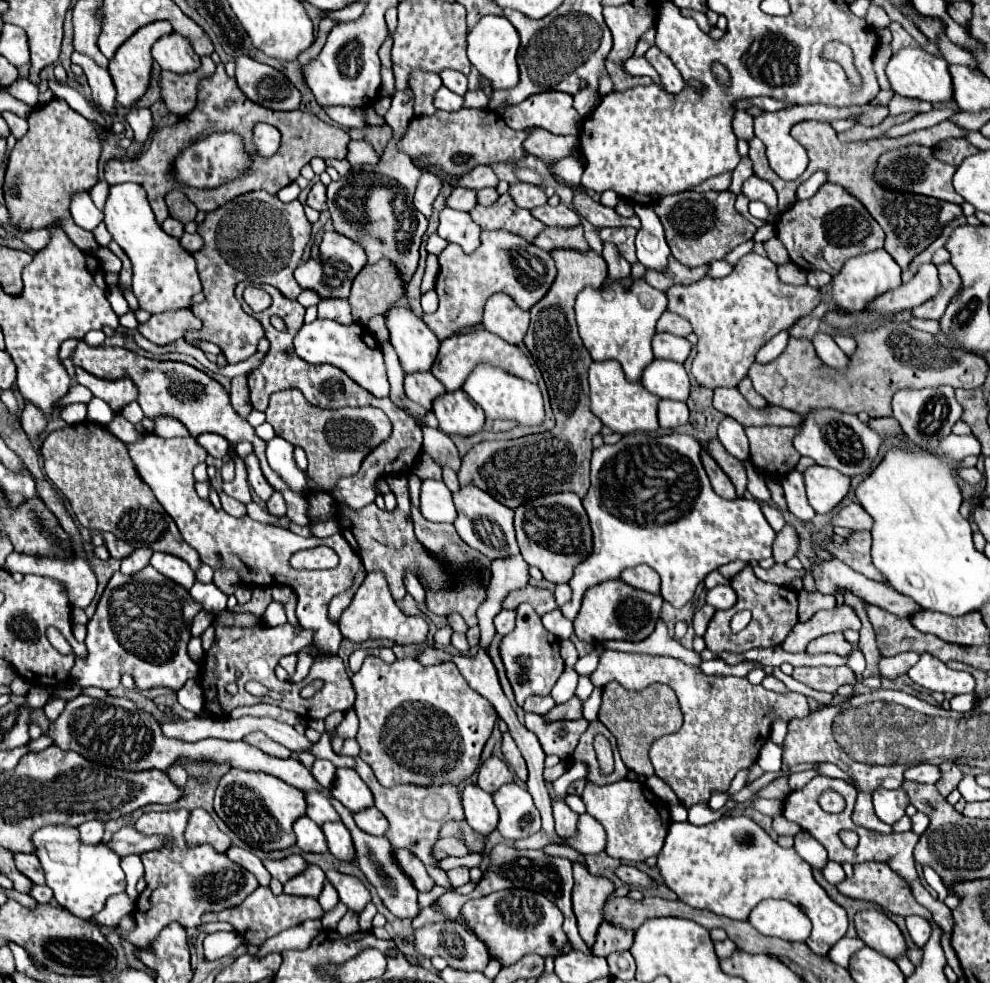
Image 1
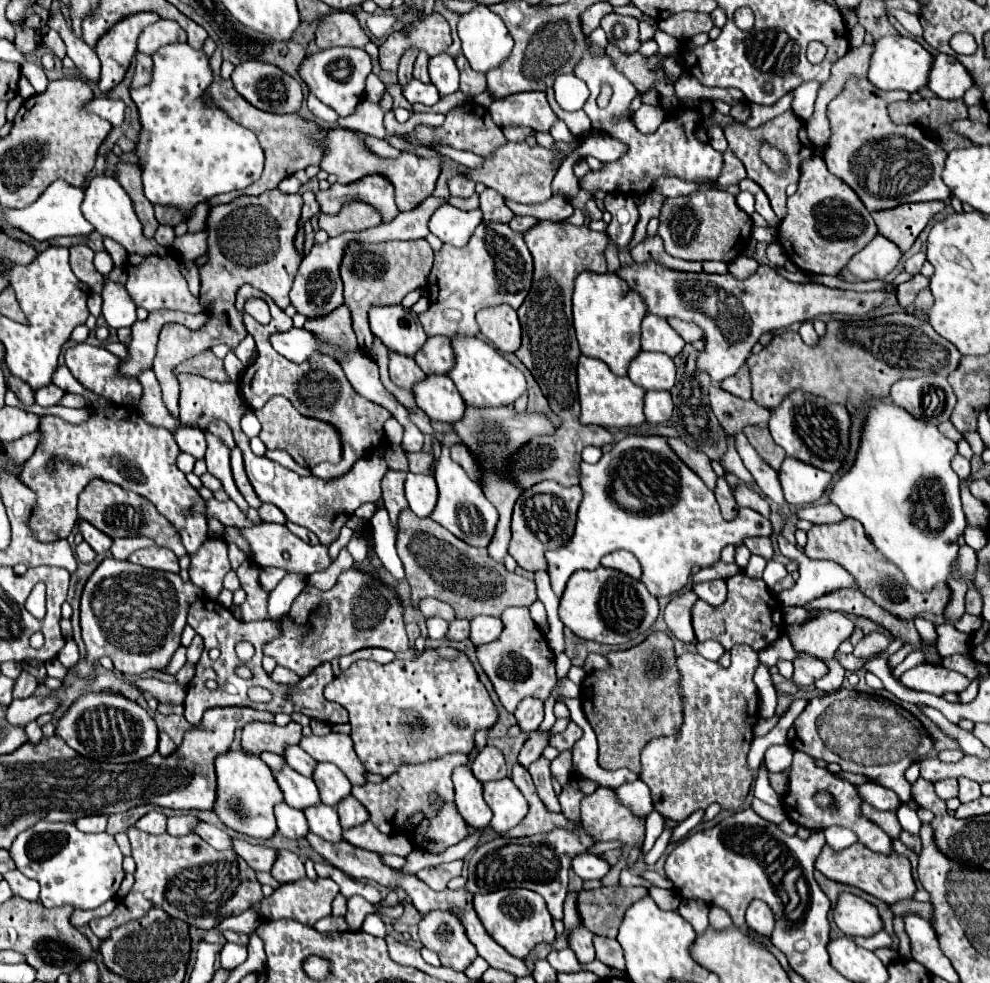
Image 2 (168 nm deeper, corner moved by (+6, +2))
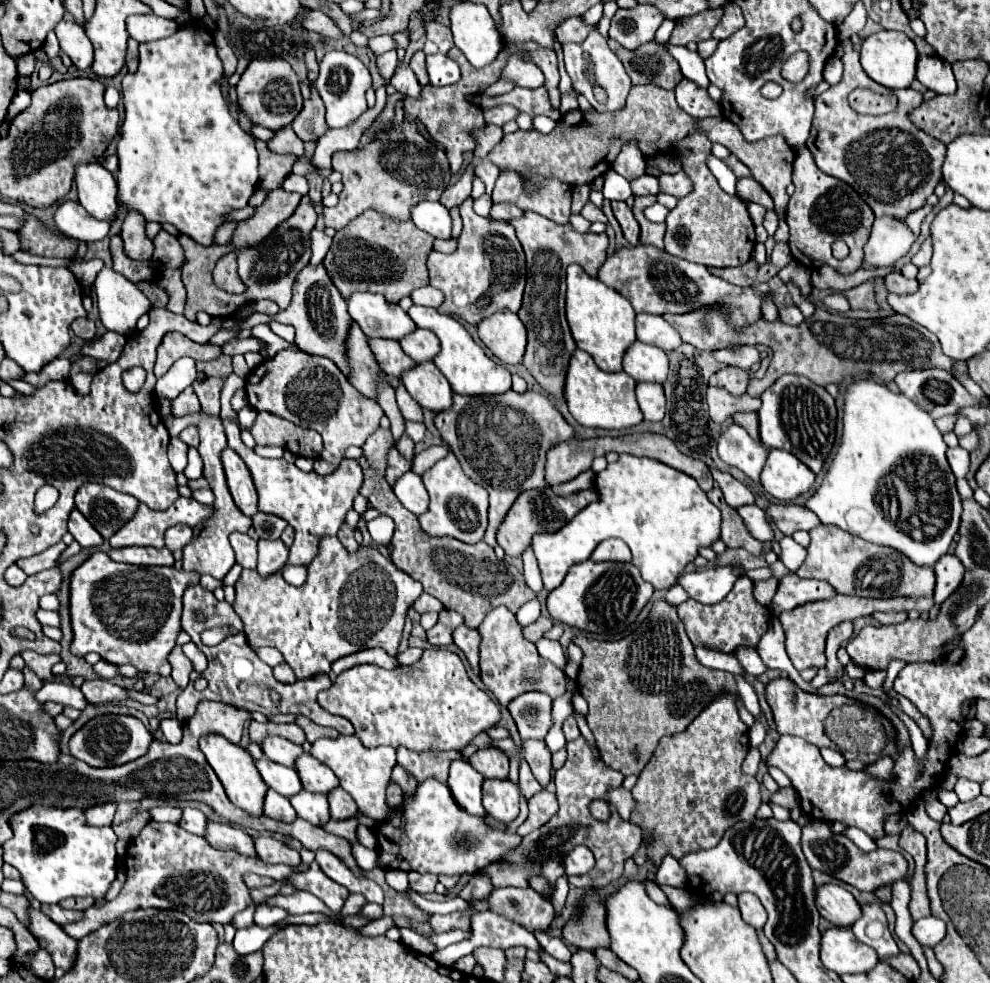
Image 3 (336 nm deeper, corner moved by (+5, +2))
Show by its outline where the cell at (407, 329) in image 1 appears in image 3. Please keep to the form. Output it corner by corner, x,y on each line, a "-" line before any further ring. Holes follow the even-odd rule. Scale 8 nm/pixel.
356,292
348,300
348,312
356,320
368,338
402,340
416,330
412,318
398,306
388,302
380,294

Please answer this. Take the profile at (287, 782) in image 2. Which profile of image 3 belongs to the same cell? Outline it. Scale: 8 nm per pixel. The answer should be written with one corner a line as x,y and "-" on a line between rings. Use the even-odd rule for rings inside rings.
262,758
262,760
256,760
256,768
262,776
262,780
272,788
276,790
278,794
286,796
286,798
292,798
294,794
302,792
304,786
298,778
298,772
294,768
288,768
288,766
282,766
282,764
276,764
268,758

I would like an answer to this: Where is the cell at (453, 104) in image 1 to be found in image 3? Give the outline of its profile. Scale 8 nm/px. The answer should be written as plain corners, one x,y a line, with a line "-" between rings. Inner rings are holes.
396,68
396,74
392,76
390,84
404,96
410,96
410,98
420,98
422,94
422,86
416,78
416,74
410,70
410,68

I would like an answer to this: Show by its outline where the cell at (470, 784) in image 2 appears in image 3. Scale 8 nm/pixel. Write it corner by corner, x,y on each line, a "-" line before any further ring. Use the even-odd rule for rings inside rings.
454,760
450,764
450,778
448,788
456,802
472,816
486,816
482,806
482,774
476,772
468,760

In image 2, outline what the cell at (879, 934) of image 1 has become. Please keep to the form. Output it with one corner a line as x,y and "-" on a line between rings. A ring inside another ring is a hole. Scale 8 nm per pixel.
849,892
839,894
833,906
833,920
839,926
839,930
843,930
843,934
853,938
869,936
883,928
877,908

